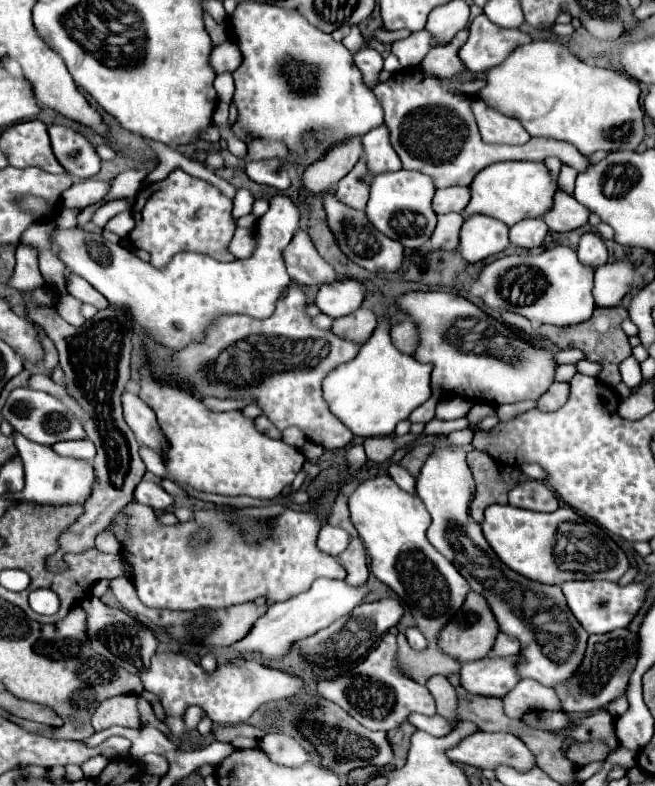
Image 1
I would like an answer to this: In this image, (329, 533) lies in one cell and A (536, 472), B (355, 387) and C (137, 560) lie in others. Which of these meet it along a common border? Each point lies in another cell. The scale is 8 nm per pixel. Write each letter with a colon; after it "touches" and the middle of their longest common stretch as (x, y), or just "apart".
A: apart
B: apart
C: touches (322, 549)

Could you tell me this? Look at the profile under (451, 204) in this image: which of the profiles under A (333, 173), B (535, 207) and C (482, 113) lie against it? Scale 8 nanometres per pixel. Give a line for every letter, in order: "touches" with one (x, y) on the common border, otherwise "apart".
A: apart
B: touches (469, 200)
C: apart

